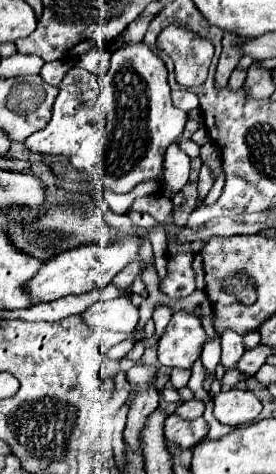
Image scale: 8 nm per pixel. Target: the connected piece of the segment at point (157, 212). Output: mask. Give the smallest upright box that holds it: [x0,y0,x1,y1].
[131,194,173,222]

